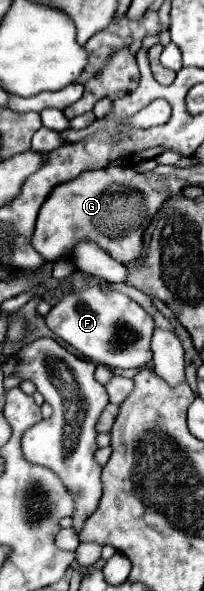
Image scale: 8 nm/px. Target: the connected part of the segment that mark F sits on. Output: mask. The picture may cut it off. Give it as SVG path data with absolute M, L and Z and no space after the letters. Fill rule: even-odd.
M98 277L88 289L72 291L62 297L44 321L62 341L94 363L118 369L142 369L152 361L150 339L154 333L154 319L136 301L108 289L108 283Z

